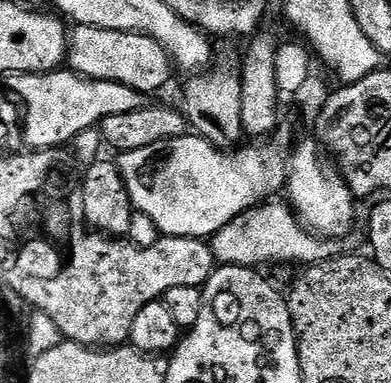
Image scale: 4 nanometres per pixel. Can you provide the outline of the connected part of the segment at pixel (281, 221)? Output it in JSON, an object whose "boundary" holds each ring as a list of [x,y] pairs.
{"boundary":[[[271,199],[262,204],[253,206],[245,212],[241,212],[231,223],[221,228],[219,232],[213,234],[210,238],[210,245],[214,260],[220,265],[241,265],[249,268],[261,267],[261,264],[269,261],[271,263],[303,263],[302,266],[308,267],[323,261],[329,261],[331,258],[344,256],[344,240],[331,237],[320,237],[310,233],[305,226],[298,220],[292,206],[281,199]]]}

